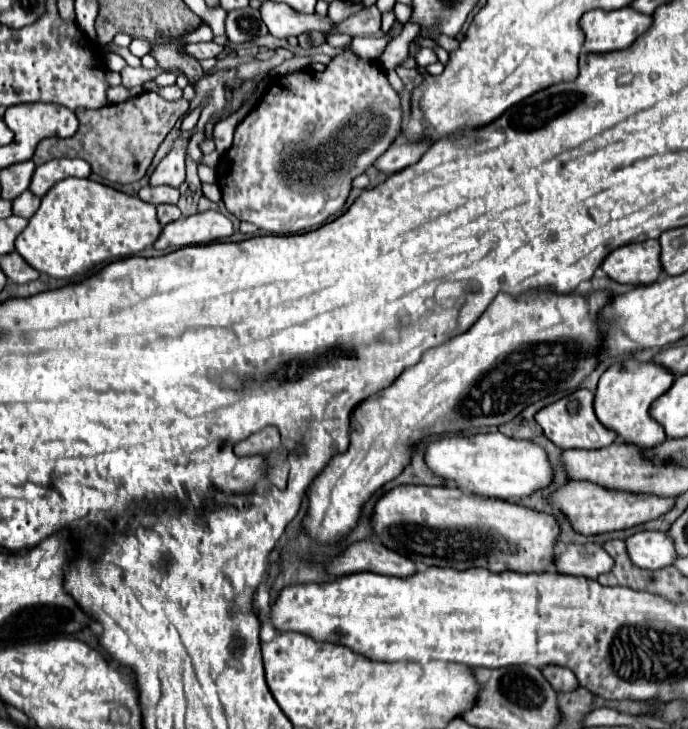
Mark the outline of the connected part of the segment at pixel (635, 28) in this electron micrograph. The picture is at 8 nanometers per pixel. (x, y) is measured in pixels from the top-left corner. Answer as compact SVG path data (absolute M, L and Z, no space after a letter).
M633 8L613 12L589 10L581 16L579 26L585 34L583 50L589 54L607 54L629 48L651 24L651 16L639 14Z

